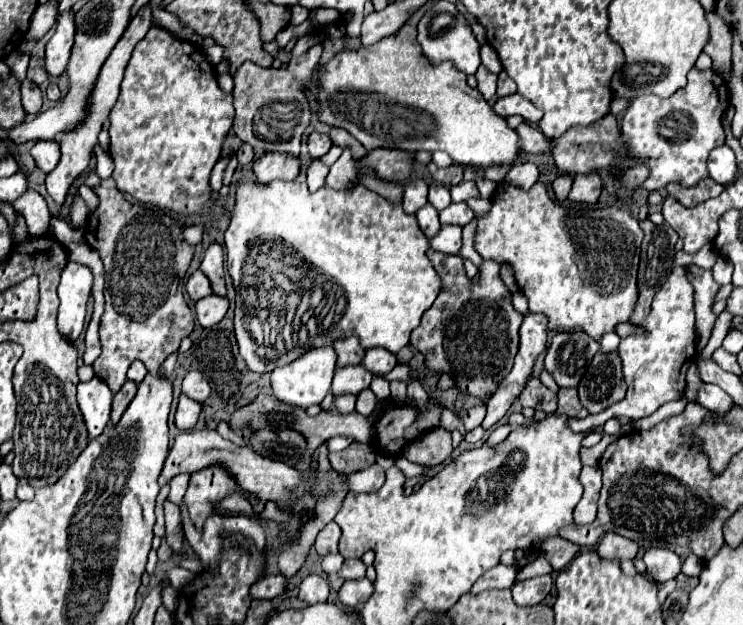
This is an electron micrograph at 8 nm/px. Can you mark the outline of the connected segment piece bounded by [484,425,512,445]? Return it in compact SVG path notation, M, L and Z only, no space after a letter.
M500 425L500 427L496 427L496 429L488 435L488 439L486 439L484 445L498 445L510 431L512 431L510 425Z

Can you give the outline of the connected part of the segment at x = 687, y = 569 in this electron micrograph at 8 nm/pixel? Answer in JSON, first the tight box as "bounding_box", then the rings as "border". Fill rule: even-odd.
{"bounding_box":[682,555,702,577],"border":[[[690,555],[690,557],[684,561],[684,565],[682,565],[682,573],[690,575],[690,577],[698,577],[700,571],[702,571],[702,563],[700,563],[700,559],[698,559],[696,555]]]}

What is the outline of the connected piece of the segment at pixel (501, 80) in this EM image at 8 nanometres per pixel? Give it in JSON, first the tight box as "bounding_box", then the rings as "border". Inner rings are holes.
{"bounding_box":[498,71,516,97],"border":[[[500,71],[500,75],[498,75],[498,97],[512,95],[512,93],[516,93],[516,83],[508,77],[506,71]]]}

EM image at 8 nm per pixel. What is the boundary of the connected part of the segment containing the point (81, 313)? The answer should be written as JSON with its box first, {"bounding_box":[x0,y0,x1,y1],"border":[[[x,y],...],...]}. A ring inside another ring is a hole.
{"bounding_box":[58,261,94,341],"border":[[[70,261],[64,267],[58,285],[58,297],[60,297],[58,329],[70,341],[76,341],[84,329],[86,303],[92,295],[92,285],[94,285],[94,275],[92,271],[88,271],[88,267],[74,261]]]}

